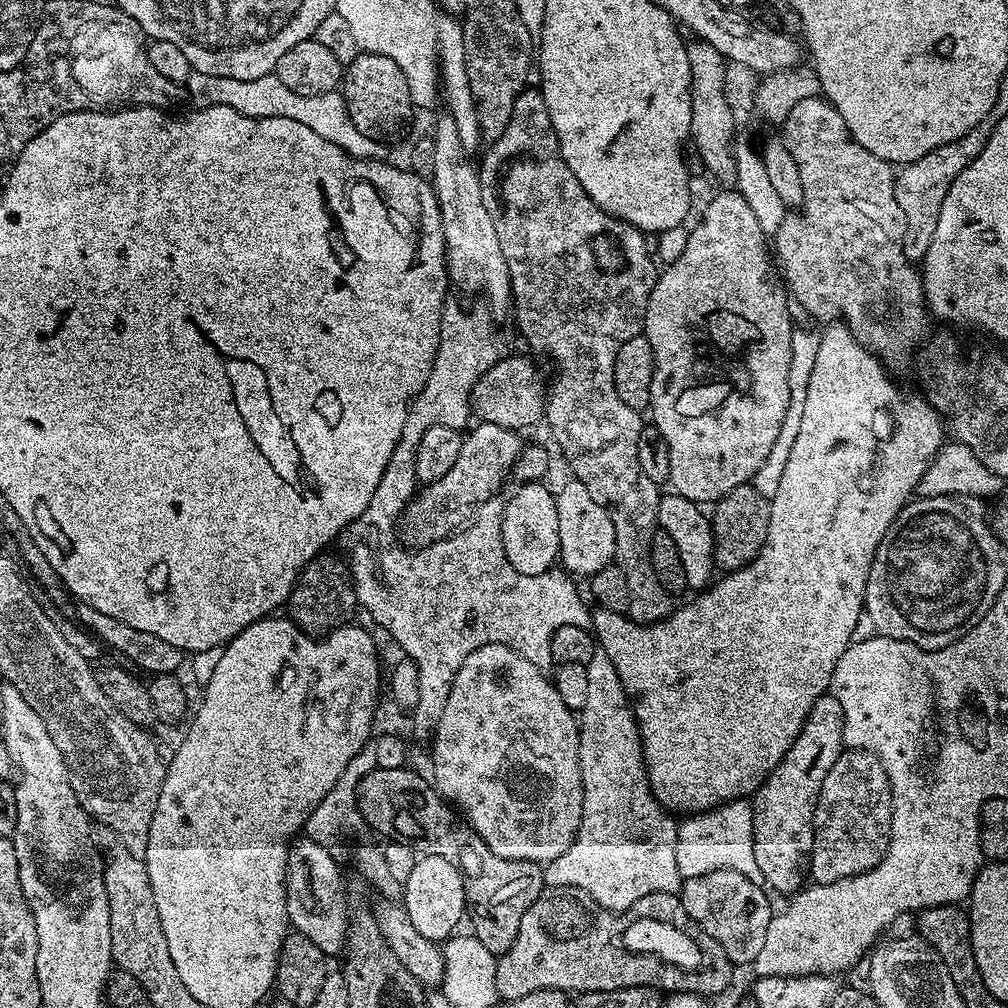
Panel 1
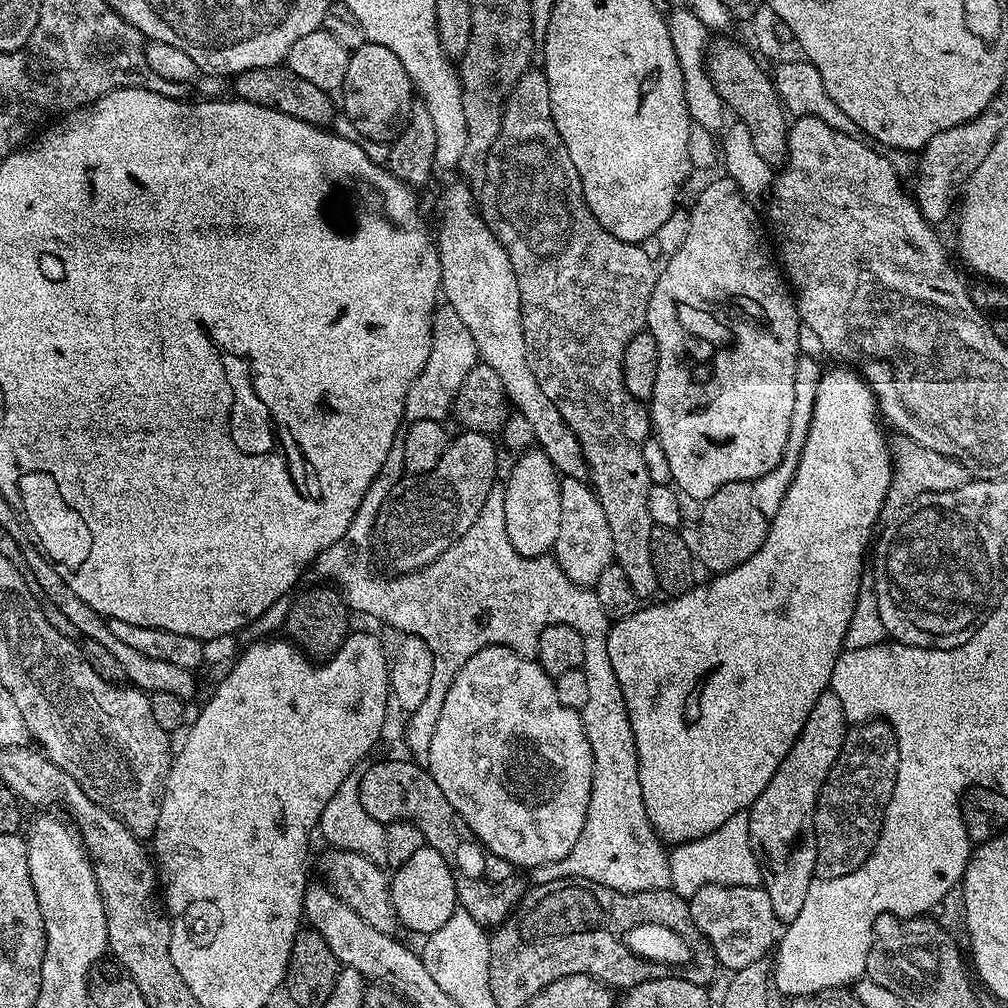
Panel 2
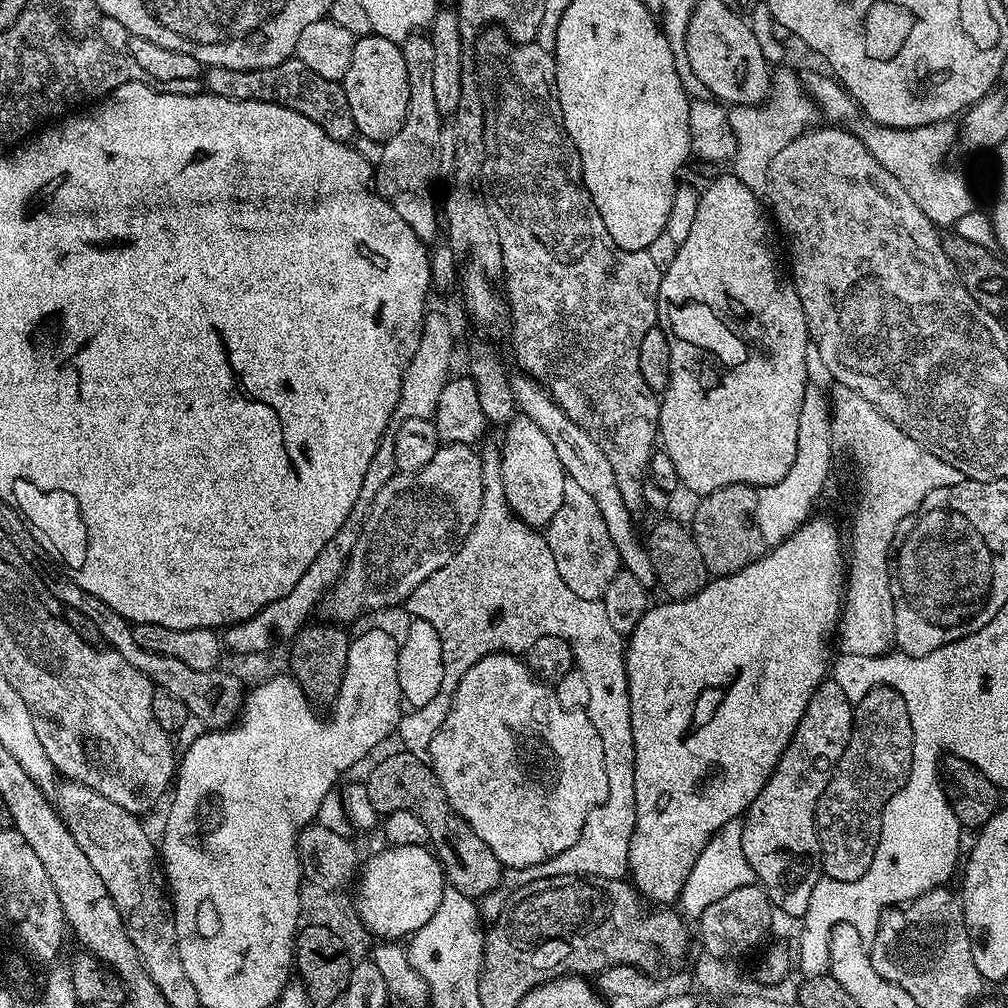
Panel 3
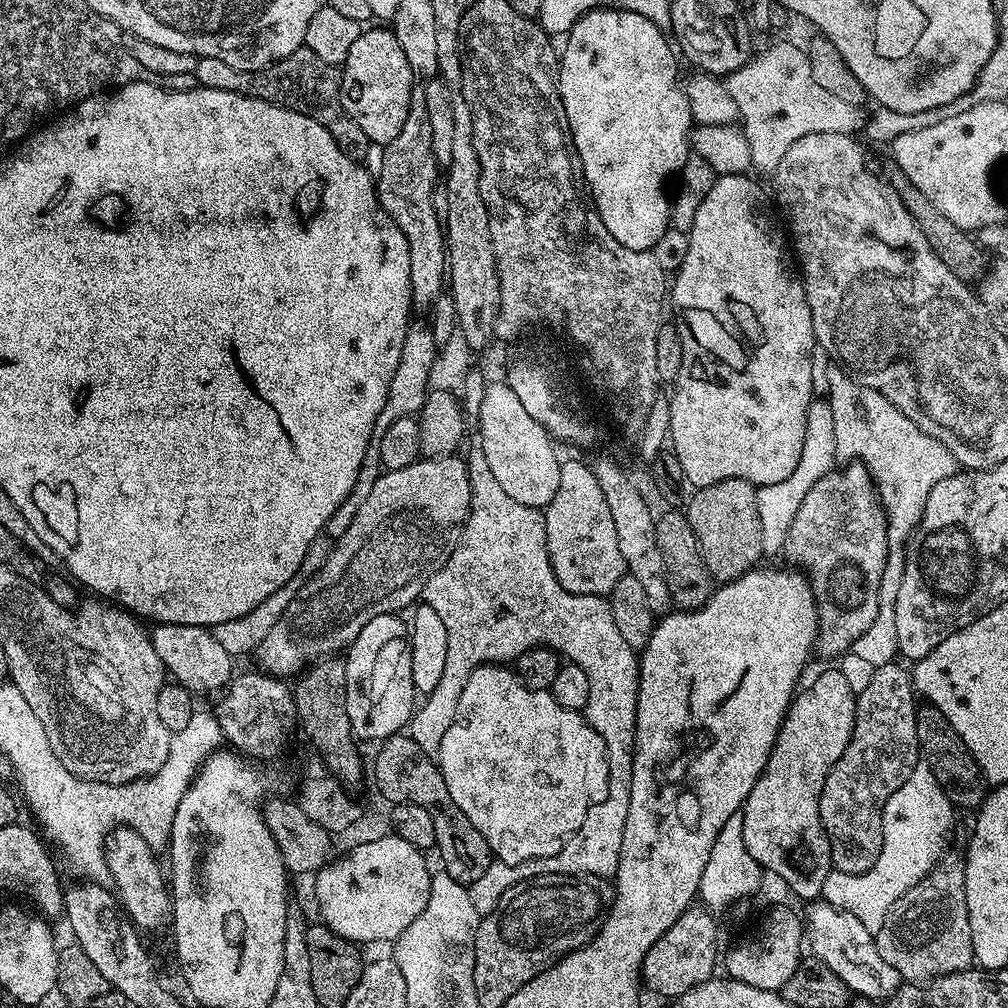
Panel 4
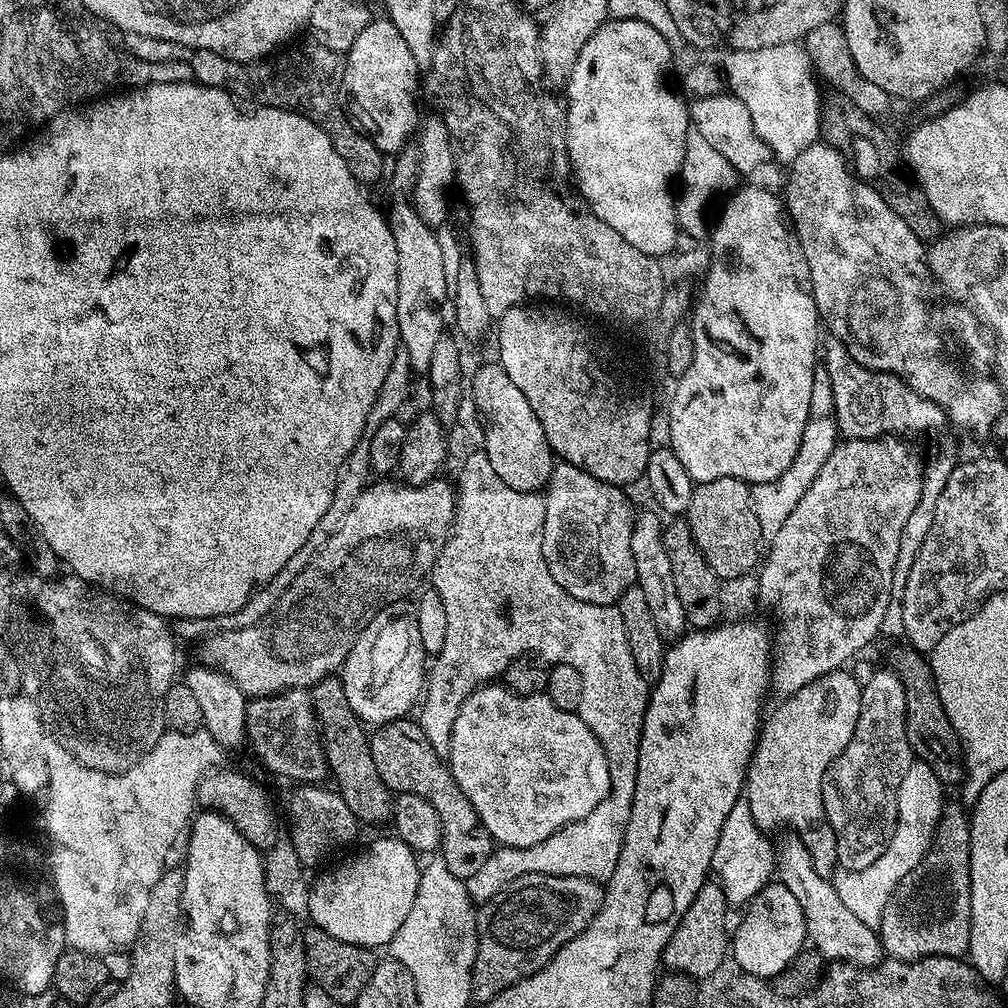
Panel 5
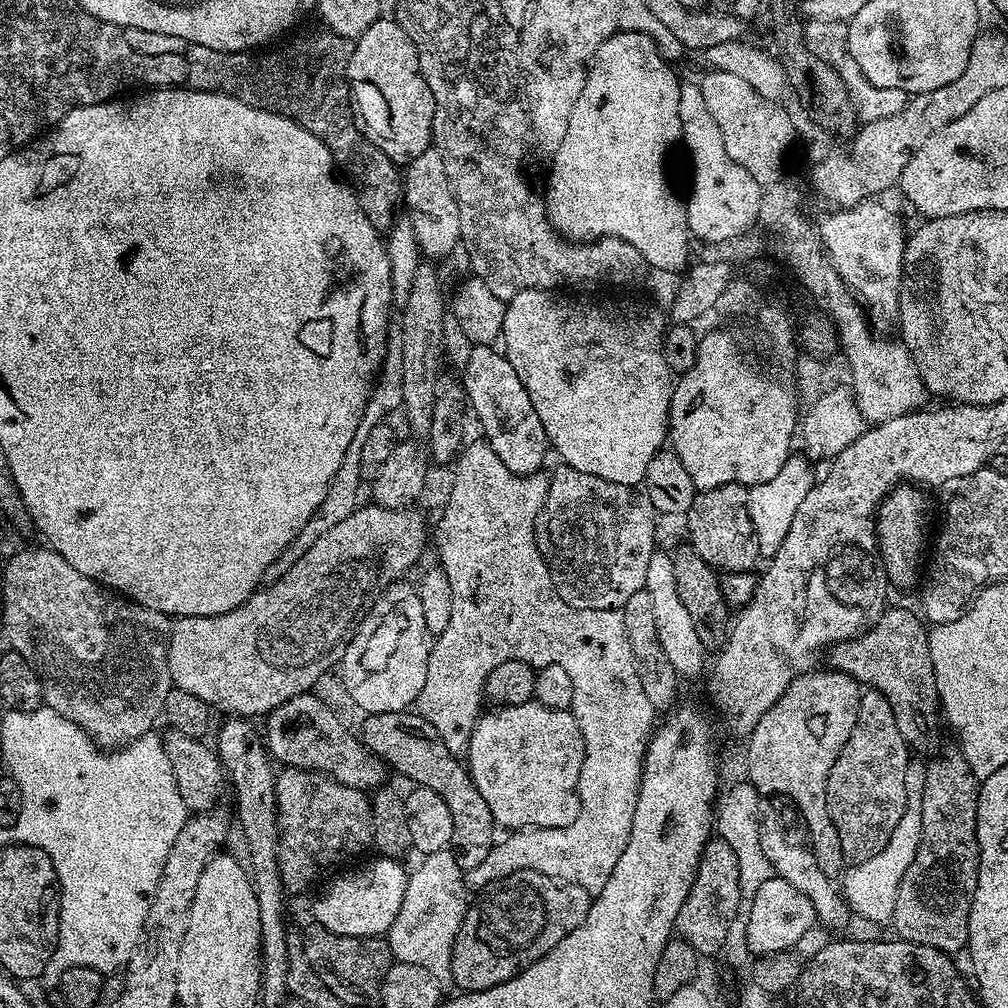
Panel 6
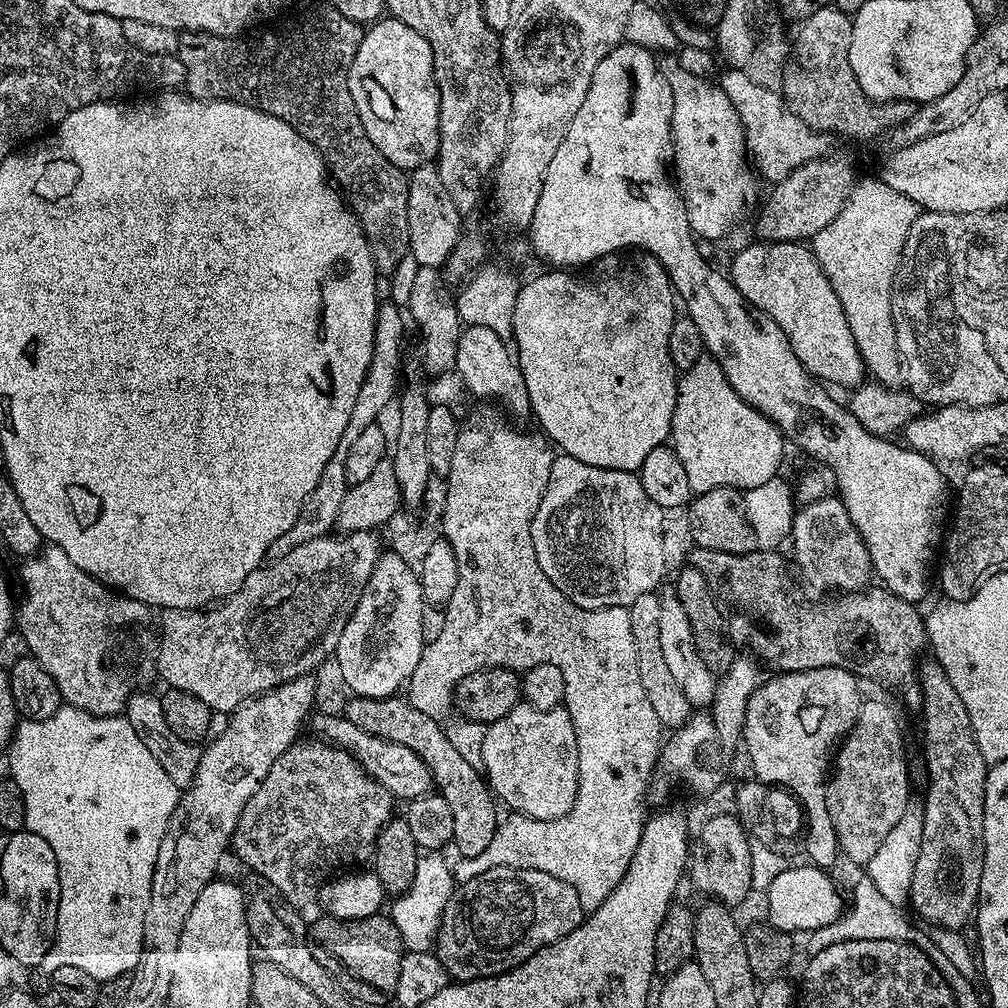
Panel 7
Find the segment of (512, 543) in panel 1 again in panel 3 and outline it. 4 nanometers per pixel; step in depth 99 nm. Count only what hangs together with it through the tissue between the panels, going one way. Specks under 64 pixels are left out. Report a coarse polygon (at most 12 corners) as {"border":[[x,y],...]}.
{"border":[[523,414],[509,421],[498,479],[512,512],[543,529],[564,467]]}

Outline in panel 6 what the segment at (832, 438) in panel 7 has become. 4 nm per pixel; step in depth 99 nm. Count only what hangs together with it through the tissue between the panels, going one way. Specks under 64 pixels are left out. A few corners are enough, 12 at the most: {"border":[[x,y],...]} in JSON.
{"border":[[916,486],[893,488],[875,519],[893,589],[915,589],[926,556]]}

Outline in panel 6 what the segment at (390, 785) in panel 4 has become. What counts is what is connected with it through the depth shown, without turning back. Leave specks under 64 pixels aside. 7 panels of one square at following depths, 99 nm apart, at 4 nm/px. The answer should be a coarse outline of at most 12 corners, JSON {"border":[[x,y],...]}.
{"border":[[415,710],[363,719],[365,746],[442,794],[450,848],[486,862],[497,823],[465,761]]}

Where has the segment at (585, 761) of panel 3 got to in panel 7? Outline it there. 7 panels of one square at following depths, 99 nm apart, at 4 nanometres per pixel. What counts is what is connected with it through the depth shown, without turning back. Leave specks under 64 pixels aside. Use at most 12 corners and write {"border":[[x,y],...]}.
{"border":[[521,702],[483,732],[499,803],[567,816],[578,738],[567,707]]}

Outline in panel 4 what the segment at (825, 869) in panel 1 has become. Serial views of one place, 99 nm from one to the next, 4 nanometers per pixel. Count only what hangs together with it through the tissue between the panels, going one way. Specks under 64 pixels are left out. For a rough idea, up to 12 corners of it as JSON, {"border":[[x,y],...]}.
{"border":[[873,668],[822,786],[835,871],[878,862],[922,760],[909,669]]}

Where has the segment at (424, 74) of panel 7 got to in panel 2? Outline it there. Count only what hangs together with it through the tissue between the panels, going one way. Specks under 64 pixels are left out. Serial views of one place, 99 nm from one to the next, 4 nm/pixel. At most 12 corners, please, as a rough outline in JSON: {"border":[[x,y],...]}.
{"border":[[386,46],[348,57],[342,112],[364,140],[391,142],[414,103]]}

